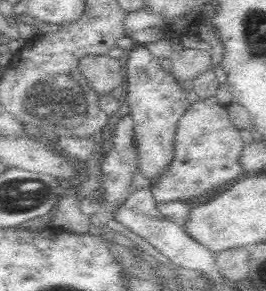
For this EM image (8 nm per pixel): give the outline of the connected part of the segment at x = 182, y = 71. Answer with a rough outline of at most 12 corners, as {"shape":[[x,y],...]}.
{"shape":[[185,48],[170,55],[171,75],[193,80],[212,69],[209,49]]}

